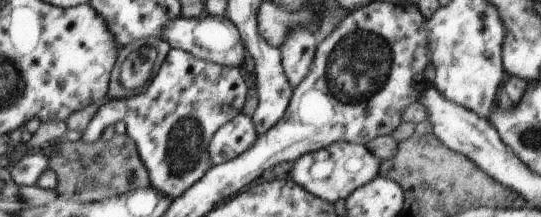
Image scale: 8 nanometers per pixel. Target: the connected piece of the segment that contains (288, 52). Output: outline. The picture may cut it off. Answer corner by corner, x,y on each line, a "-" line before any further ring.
294,26
279,50
282,65
290,86
296,86
306,78
316,56
316,38
306,26

